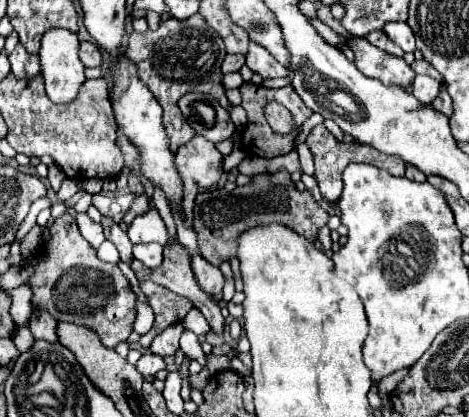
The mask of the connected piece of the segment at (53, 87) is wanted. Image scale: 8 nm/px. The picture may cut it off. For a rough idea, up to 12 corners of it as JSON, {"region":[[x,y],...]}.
{"region":[[48,29],[40,65],[52,103],[70,103],[86,81],[78,37]]}

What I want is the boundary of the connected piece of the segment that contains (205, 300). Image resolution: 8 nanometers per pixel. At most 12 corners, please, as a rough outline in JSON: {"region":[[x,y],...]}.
{"region":[[178,239],[165,247],[160,267],[132,261],[140,281],[154,281],[182,297],[224,333],[218,303],[198,287],[188,249]]}

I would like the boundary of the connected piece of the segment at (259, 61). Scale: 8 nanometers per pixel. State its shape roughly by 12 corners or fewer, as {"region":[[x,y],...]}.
{"region":[[250,43],[246,65],[262,79],[290,77],[262,45]]}

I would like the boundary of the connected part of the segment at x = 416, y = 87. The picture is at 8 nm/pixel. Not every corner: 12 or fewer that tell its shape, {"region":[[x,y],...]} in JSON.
{"region":[[416,75],[410,93],[420,103],[440,95],[440,81]]}

